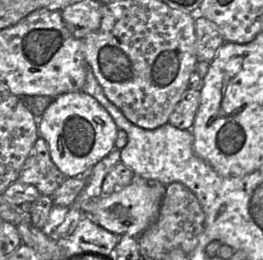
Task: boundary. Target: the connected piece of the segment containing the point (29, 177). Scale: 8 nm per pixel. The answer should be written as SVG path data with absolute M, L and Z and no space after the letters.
M39 136L16 182L32 185L40 194L51 197L65 179L65 175L51 160L47 142Z

